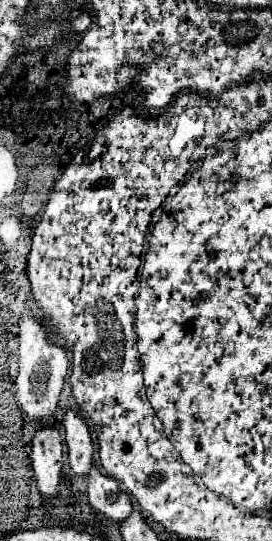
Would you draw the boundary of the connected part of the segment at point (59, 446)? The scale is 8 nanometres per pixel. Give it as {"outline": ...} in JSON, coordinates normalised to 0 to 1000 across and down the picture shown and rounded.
{"outline":[[[151,787],[114,813],[114,858],[143,909],[165,921],[210,917],[232,861],[232,813],[210,787]]]}

